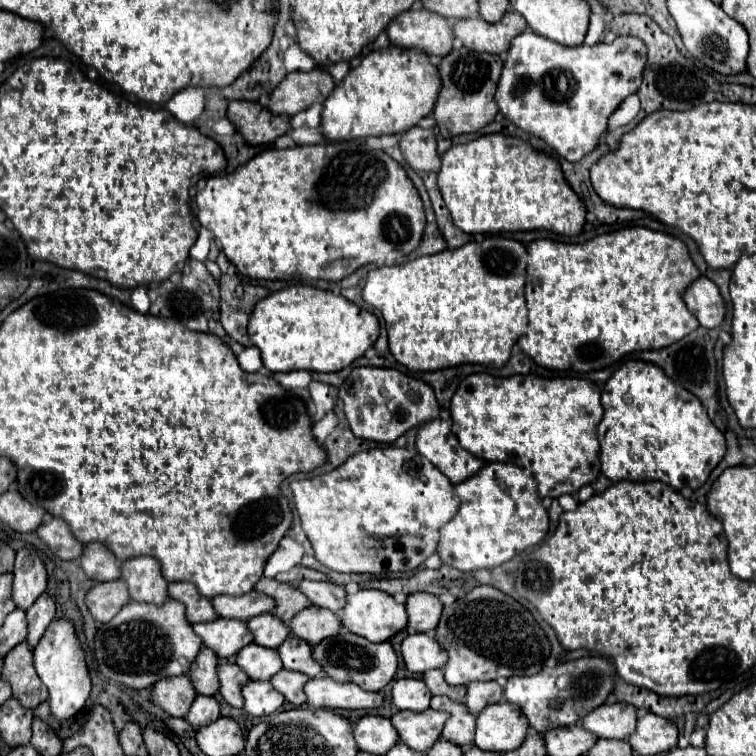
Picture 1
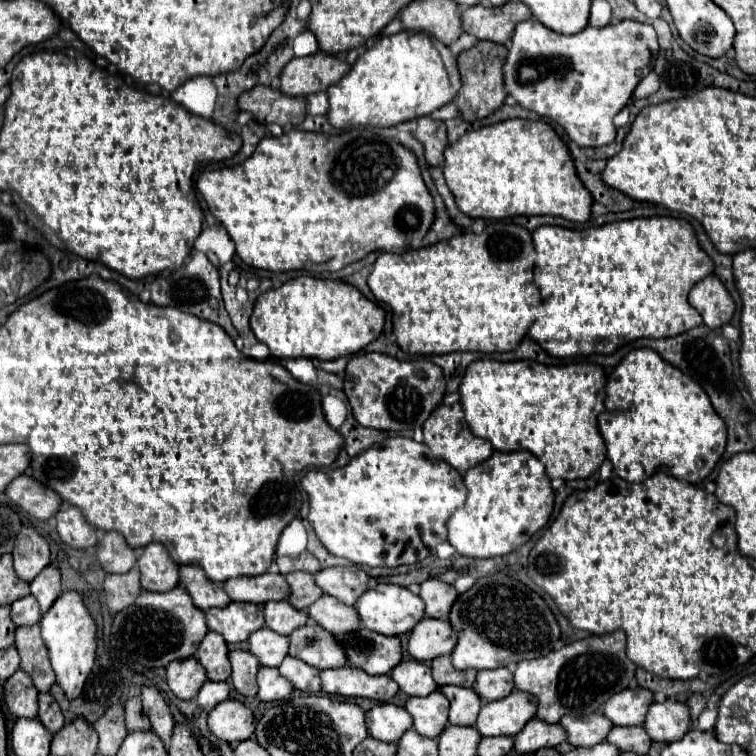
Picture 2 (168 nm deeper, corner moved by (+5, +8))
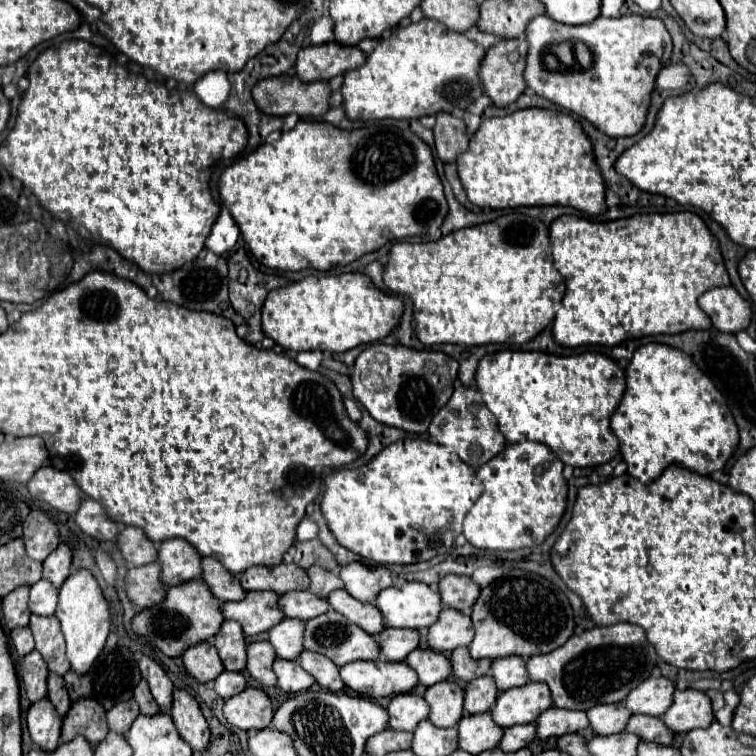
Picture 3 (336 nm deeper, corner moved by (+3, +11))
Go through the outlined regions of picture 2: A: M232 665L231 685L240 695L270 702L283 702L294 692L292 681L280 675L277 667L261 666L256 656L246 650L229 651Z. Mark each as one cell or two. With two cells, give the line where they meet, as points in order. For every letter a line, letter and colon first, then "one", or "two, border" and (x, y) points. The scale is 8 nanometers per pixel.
A: two, border (261, 666), (256, 672), (256, 686), (258, 688), (256, 698)

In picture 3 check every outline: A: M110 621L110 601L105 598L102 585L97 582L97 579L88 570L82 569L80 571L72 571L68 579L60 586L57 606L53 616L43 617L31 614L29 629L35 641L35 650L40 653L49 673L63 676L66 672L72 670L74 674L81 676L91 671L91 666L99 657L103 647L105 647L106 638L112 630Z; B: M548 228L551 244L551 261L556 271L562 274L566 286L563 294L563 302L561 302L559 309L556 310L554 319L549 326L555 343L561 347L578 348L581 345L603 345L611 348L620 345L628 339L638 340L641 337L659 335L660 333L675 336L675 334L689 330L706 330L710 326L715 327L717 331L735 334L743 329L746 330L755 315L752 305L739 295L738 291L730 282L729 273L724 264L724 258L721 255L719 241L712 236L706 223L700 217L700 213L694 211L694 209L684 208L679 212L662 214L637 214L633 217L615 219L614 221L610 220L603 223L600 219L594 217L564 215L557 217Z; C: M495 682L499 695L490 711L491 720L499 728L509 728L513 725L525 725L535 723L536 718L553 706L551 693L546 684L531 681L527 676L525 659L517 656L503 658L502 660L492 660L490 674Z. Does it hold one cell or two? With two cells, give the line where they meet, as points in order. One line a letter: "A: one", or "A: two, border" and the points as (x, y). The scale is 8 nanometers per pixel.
A: two, border (53, 616), (57, 618), (60, 626), (64, 639), (65, 659), (71, 669)
B: two, border (730, 284), (712, 286), (697, 300), (699, 307), (707, 315), (711, 325)
C: two, border (530, 679), (524, 684), (499, 692)

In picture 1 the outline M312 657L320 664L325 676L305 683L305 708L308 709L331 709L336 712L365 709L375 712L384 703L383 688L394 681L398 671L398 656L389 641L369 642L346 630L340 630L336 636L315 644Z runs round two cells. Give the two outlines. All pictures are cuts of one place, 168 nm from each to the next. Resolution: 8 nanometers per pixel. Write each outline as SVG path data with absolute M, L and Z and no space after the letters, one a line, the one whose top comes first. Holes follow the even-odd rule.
M340 630L336 636L324 638L315 644L312 657L320 664L326 677L338 683L352 682L368 692L382 691L394 681L398 671L398 656L389 641L369 642L346 630Z
M326 676L308 680L303 687L306 696L305 708L360 710L375 712L384 703L384 693L368 692L352 684L352 682L338 683Z

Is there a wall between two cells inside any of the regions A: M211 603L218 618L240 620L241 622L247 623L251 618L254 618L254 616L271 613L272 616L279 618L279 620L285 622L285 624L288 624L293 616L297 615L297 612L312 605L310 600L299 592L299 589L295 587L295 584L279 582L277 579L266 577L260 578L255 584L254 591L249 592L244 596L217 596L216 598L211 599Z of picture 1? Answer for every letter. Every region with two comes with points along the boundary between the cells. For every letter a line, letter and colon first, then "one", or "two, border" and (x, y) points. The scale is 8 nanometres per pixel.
A: two, border (254, 591), (265, 593), (271, 598), (274, 603), (270, 612)

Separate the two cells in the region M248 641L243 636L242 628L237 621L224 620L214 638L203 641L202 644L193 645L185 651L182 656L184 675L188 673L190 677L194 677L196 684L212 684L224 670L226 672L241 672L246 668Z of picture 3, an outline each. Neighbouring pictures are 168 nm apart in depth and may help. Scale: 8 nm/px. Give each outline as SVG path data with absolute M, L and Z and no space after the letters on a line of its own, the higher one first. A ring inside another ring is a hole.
M224 620L212 640L226 672L241 672L246 668L246 646L249 640L243 636L237 621Z
M213 640L191 646L182 656L184 675L196 679L196 684L212 684L223 669L222 661Z

